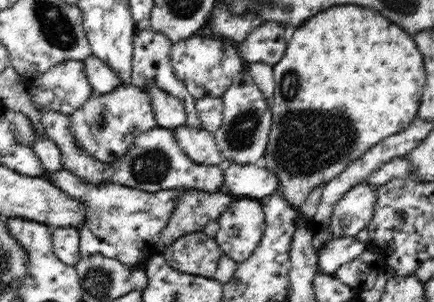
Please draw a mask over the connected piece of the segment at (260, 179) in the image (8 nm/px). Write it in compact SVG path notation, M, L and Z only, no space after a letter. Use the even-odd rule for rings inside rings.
M224 164L222 194L261 200L277 193L279 186L279 179L260 164Z

